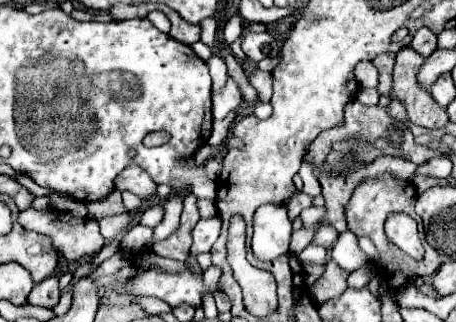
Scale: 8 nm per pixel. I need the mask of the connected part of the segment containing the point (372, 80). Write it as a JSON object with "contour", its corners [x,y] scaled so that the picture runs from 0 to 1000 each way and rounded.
{"contour":[[[787,193],[779,205],[779,236],[792,255],[792,267],[800,267],[800,273],[822,273],[831,261],[827,211],[814,193]]]}

